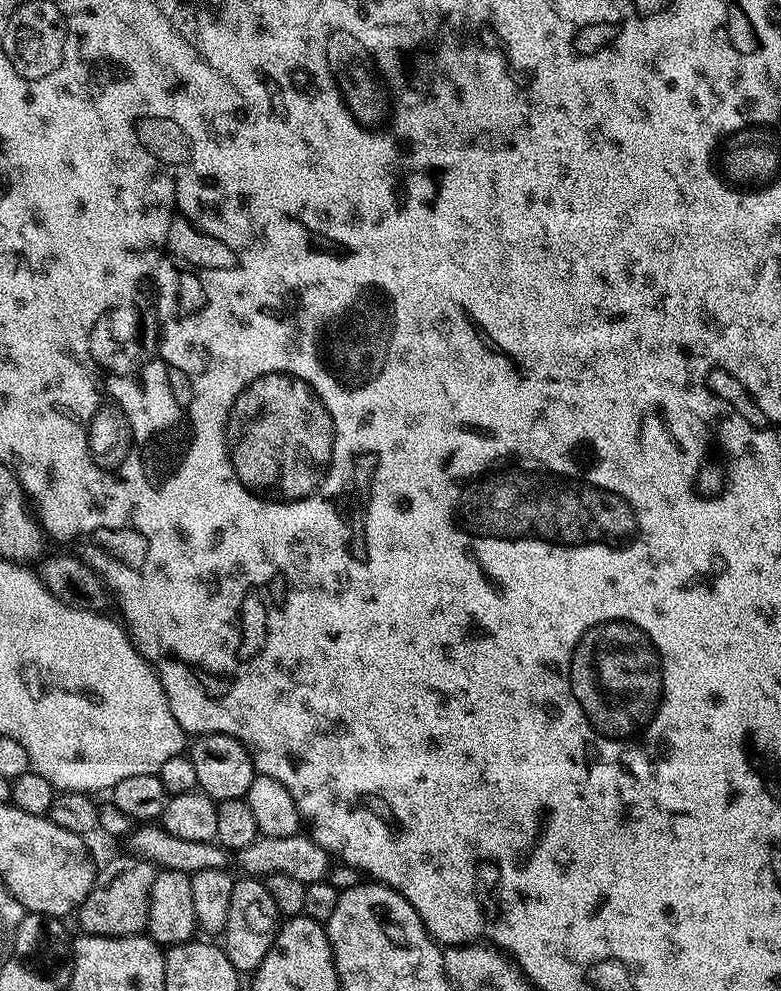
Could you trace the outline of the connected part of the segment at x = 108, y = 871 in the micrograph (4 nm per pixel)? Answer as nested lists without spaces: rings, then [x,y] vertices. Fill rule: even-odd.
[[[119,854],[96,874],[90,894],[80,904],[81,933],[90,936],[138,936],[147,929],[150,908],[150,886],[158,869],[150,862]]]

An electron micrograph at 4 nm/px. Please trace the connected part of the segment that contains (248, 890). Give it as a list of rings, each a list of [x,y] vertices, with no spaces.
[[[240,878],[233,883],[230,890],[230,910],[226,913],[226,926],[222,933],[222,947],[226,958],[241,974],[251,974],[256,967],[270,954],[270,946],[274,946],[276,929],[280,927],[282,917],[278,906],[274,906],[274,898],[270,898],[270,890],[266,890],[263,879]]]

